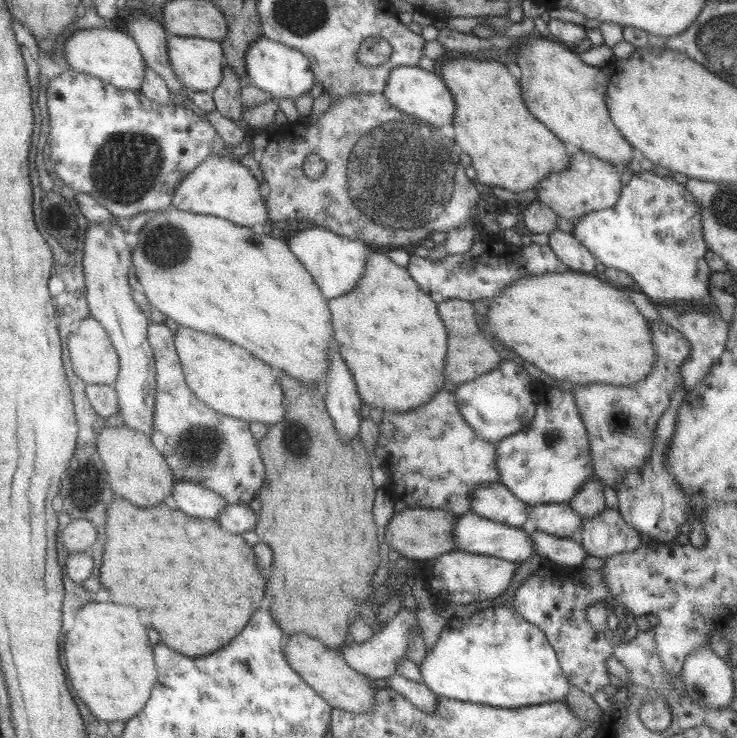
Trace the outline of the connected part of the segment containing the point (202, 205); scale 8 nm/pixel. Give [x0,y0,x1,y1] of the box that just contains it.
[173,155,271,228]

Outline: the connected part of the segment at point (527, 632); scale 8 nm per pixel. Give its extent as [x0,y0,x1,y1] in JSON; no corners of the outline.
[417,603,570,709]

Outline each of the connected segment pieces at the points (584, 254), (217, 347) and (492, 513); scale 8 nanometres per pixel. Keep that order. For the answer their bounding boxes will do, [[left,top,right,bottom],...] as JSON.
[[547,229,598,273],[175,325,287,426],[470,481,529,527]]

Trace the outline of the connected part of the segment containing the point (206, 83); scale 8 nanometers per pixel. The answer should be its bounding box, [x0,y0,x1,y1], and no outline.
[169,32,228,91]

